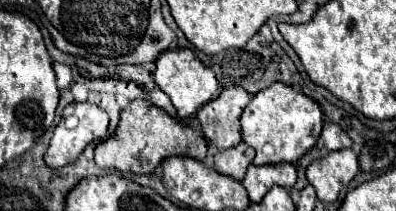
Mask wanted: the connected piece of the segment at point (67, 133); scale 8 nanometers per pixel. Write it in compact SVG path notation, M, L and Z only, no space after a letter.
M73 102L63 110L63 116L55 128L49 150L45 152L45 164L49 168L63 168L75 162L85 146L105 138L109 116L95 104Z

